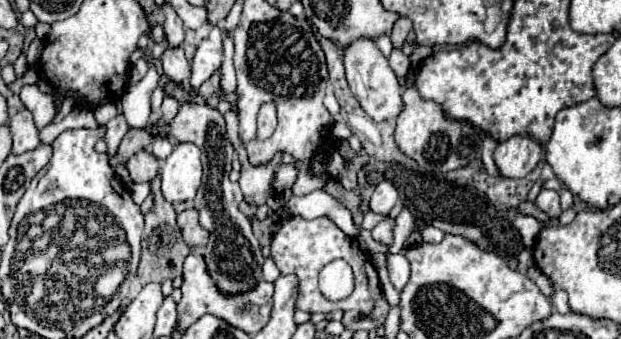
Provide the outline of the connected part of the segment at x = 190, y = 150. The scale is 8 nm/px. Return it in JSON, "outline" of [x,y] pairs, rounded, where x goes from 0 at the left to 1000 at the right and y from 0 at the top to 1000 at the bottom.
{"outline":[[[309,419],[283,425],[280,448],[261,478],[261,572],[271,596],[312,590],[325,531],[322,442]]]}

